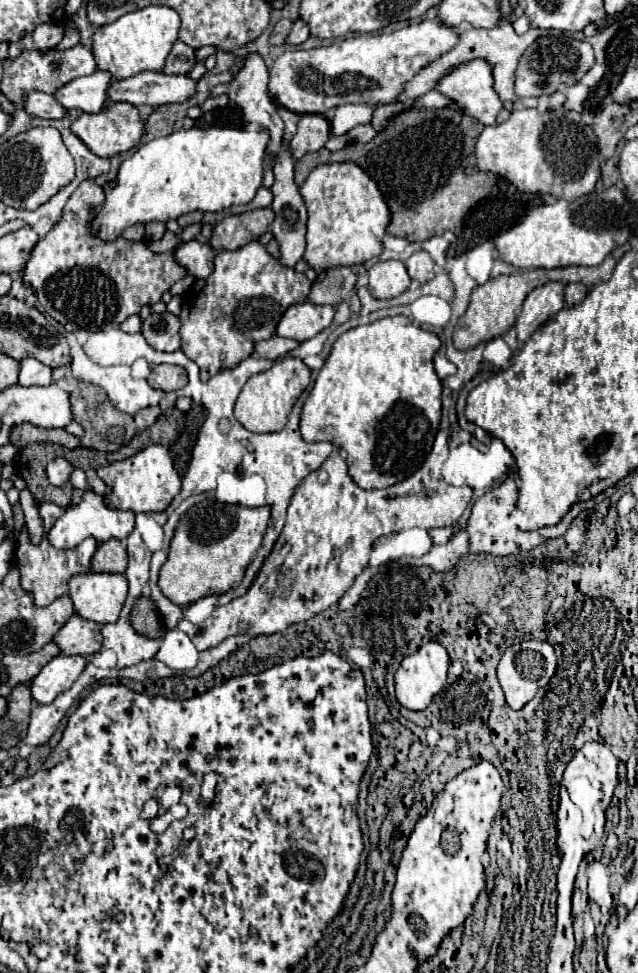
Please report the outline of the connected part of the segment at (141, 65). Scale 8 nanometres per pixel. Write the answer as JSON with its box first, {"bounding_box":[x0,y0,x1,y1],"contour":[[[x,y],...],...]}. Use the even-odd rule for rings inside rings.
{"bounding_box":[93,7,179,79],"contour":[[[143,7],[119,17],[111,25],[103,25],[93,33],[93,55],[97,69],[107,71],[113,79],[127,79],[141,71],[161,71],[163,63],[177,41],[179,15],[171,7]]]}

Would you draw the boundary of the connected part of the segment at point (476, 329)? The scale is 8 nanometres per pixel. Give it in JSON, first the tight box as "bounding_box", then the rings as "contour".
{"bounding_box":[453,255,615,349],"contour":[[[607,255],[607,259],[597,267],[559,267],[559,269],[531,269],[531,271],[517,271],[511,275],[501,275],[495,279],[489,279],[485,285],[477,285],[471,293],[471,303],[467,311],[459,317],[455,329],[453,329],[453,345],[455,349],[471,349],[479,343],[487,343],[489,339],[501,337],[513,327],[515,319],[519,317],[523,299],[537,287],[547,281],[561,281],[561,283],[583,283],[583,285],[597,285],[611,277],[611,271],[615,269],[615,257]]]}

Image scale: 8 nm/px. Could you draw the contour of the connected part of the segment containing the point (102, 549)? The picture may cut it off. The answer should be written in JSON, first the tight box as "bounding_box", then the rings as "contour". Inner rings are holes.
{"bounding_box":[91,539,127,573],"contour":[[[109,539],[101,543],[91,559],[91,571],[99,573],[123,573],[127,569],[127,551],[121,541]]]}

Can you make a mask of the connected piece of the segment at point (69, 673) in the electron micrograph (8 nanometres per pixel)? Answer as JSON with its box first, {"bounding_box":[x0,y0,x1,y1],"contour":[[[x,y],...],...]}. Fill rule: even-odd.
{"bounding_box":[29,655,85,705],"contour":[[[57,655],[31,679],[31,685],[29,685],[31,697],[39,705],[49,705],[59,693],[67,691],[73,685],[73,681],[81,675],[83,669],[85,669],[83,657]]]}

